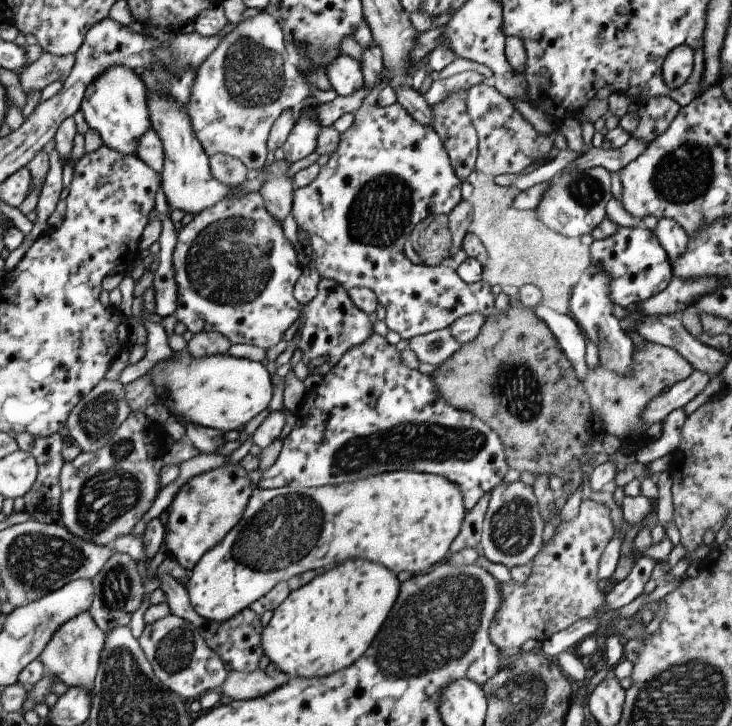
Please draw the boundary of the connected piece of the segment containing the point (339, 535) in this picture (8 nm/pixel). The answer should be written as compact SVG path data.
M409 471L376 474L353 482L320 487L298 487L296 489L282 490L264 489L255 486L249 500L244 506L244 511L239 522L237 522L215 546L212 546L201 558L198 558L195 566L189 571L185 589L192 609L201 616L201 618L220 623L231 618L244 608L248 608L252 602L255 602L266 592L269 592L278 582L287 582L292 576L303 574L303 572L307 572L307 570L321 570L321 568L327 570L327 568L333 568L335 564L339 564L339 562L343 562L343 560L349 560L349 558L365 558L365 560L371 560L371 562L375 562L375 564L385 566L385 568L391 570L393 574L399 574L399 572L411 572L411 574L413 574L413 572L425 573L429 566L432 568L438 562L445 560L444 556L447 554L449 545L461 526L465 511L462 505L462 494L452 482L449 482L446 478L439 475L428 475Z

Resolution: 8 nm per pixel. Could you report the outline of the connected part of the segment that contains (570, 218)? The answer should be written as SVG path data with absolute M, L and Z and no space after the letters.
M566 166L549 181L550 186L542 194L538 204L538 217L541 222L559 234L580 237L592 230L606 217L605 204L612 197L610 192L610 172L603 167L591 167L578 171Z

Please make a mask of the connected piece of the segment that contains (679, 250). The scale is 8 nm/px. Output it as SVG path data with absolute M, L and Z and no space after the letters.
M666 218L657 220L654 233L671 266L686 251L689 237L673 219Z

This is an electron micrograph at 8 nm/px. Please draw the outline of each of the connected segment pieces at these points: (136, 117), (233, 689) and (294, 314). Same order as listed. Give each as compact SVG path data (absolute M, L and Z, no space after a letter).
M121 65L110 66L101 71L101 74L98 74L97 78L94 78L85 87L78 110L83 115L88 128L96 130L103 145L107 145L120 153L133 155L137 139L142 137L142 134L150 127L144 93L142 78L136 71Z
M262 670L251 672L228 671L225 680L221 683L221 692L229 700L238 701L257 698L275 690L281 683L288 681L288 676L280 674L274 679L269 678Z
M258 191L223 197L198 212L193 220L176 231L171 258L178 300L173 315L193 334L199 331L218 332L231 345L245 343L266 351L290 335L297 318L305 310L291 293L301 274L293 244L285 239L281 223L265 210Z

